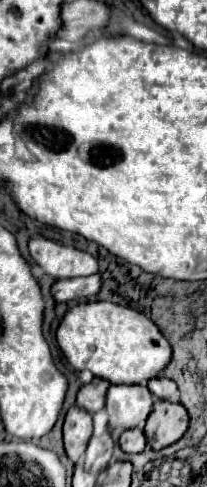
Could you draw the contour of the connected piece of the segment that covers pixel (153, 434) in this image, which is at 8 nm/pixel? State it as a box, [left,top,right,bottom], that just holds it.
[145,400,189,452]

